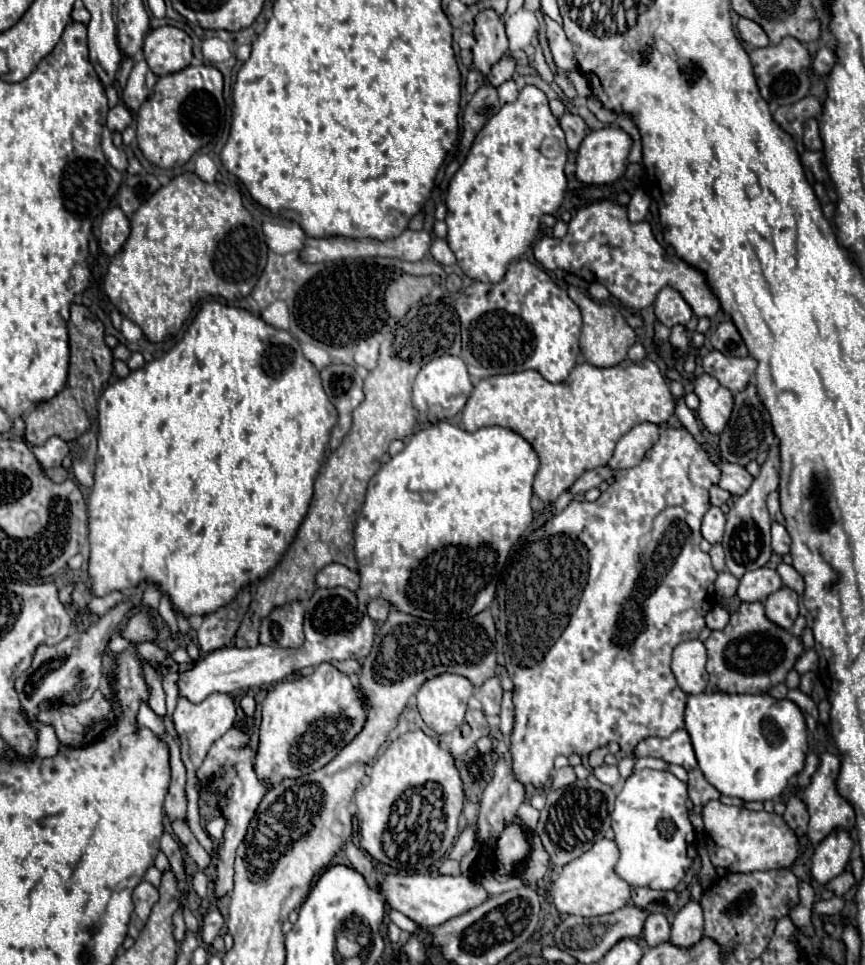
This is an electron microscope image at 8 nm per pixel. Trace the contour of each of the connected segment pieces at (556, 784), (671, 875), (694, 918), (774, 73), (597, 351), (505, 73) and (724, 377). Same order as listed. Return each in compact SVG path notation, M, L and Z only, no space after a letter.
M563 767L563 769L557 769L553 773L553 779L551 779L551 787L553 789L559 789L559 787L565 787L569 783L573 783L577 777L575 777L575 771L573 767Z
M641 769L625 779L611 813L611 827L621 851L615 871L631 887L665 891L675 889L675 885L685 877L693 861L689 851L693 851L695 833L687 813L687 799L687 785L669 771Z
M689 901L677 915L671 925L671 943L689 949L703 937L703 911L697 901Z
M783 37L777 45L769 45L763 49L753 49L749 53L757 85L761 89L763 99L775 101L779 105L791 105L799 99L803 99L809 93L809 67L811 59L807 49L795 39L795 37Z
M569 285L567 289L569 297L579 305L581 313L583 313L583 329L581 329L581 353L587 359L587 363L595 365L595 367L613 367L617 363L621 363L627 357L629 347L635 343L635 331L627 325L625 317L619 313L617 307L611 305L601 305L595 303L593 299L589 299L587 295L583 295L582 291Z
M505 55L499 63L495 63L495 65L493 65L491 75L489 75L489 81L491 81L491 85L499 87L499 85L501 85L501 83L505 83L507 79L511 79L511 77L513 77L513 73L515 73L515 59Z
M711 351L703 357L703 369L731 393L739 393L755 373L757 361L753 357L725 357L719 351Z

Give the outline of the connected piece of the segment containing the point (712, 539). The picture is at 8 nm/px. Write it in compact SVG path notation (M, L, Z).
M711 507L703 517L701 533L709 543L721 543L723 531L725 531L725 515L719 507Z

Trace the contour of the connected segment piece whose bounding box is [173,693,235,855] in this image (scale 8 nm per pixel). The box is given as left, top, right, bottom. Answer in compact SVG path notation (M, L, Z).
M215 693L215 695L209 695L205 701L201 703L189 703L187 699L179 699L177 703L177 709L173 713L173 727L177 731L177 737L179 737L179 743L181 743L181 761L187 769L187 783L185 783L185 799L187 799L187 823L189 823L189 829L191 833L195 835L195 839L201 843L201 847L213 855L213 839L203 831L203 825L201 825L201 815L199 815L199 787L197 787L197 769L201 767L207 751L211 749L211 745L215 743L215 739L219 739L219 735L225 735L231 725L235 723L235 705L233 705L233 699L225 693Z

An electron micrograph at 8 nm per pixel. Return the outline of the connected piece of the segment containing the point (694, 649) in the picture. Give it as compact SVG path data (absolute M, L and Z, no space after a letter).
M699 639L683 641L673 649L671 671L685 693L703 693L709 681L705 671L707 649Z

